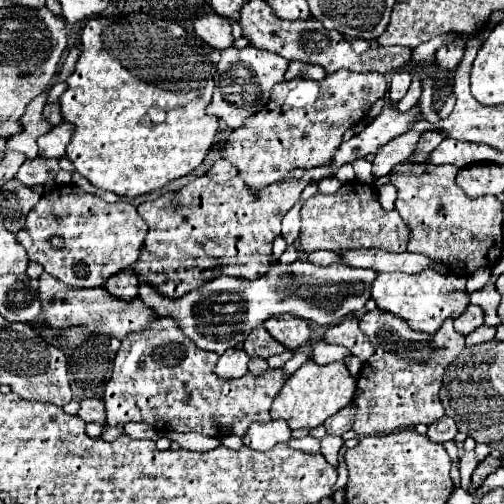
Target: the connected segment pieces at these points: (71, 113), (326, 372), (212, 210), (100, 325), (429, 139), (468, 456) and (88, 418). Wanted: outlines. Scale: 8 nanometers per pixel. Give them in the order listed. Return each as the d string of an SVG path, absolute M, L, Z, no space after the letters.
M96 16L86 22L82 32L84 50L74 74L66 80L68 90L60 96L64 120L76 126L66 156L72 160L76 172L80 172L92 186L110 190L118 196L136 198L160 190L176 178L192 174L202 164L220 130L218 118L206 116L204 112L214 90L206 86L202 94L194 94L194 90L190 90L190 94L174 94L174 90L158 90L158 86L150 86L150 82L138 82L118 58L106 54L106 46L102 46L102 26L106 26L106 16Z
M308 360L302 364L302 368L294 376L290 376L284 382L280 394L274 398L270 416L274 420L284 418L290 428L316 428L324 424L326 418L330 418L332 414L348 406L352 402L354 390L356 390L356 378L348 372L344 362L318 366L316 362Z
M388 102L372 124L338 146L330 166L306 170L302 178L274 182L262 192L250 192L250 188L240 178L218 184L206 176L200 176L176 192L166 192L152 202L140 204L138 214L148 224L148 234L142 242L142 254L132 270L140 282L150 284L166 298L180 298L182 294L188 294L200 284L210 282L222 274L246 280L266 274L270 268L272 242L276 236L280 236L282 218L298 202L302 190L334 176L342 164L376 152L392 138L404 134L418 120L418 116L418 106L406 114L400 114L396 106Z
M46 272L40 276L40 300L42 300L42 312L46 316L46 322L52 328L84 326L90 332L104 334L104 336L118 338L118 340L122 340L124 336L128 336L132 332L140 332L144 326L148 326L156 318L154 310L150 310L140 298L126 304L118 298L112 298L104 288L76 290L76 288L70 288L66 284L58 282L58 278L54 278Z
M424 132L416 144L416 152L410 156L410 162L412 164L430 162L430 152L436 150L442 140L444 140L444 136L440 132Z
M474 450L465 452L460 459L460 487L463 490L468 491L471 484L471 476L475 468L478 466L479 462L477 461Z
M96 398L82 400L76 416L80 416L84 422L98 422L98 424L104 424L106 422L104 404L102 404L102 400L96 400Z

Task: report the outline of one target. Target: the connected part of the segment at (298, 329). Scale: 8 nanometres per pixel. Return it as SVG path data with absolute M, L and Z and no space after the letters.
M282 316L282 318L268 318L264 322L264 328L282 342L288 350L296 350L308 342L310 328L304 318L298 316Z

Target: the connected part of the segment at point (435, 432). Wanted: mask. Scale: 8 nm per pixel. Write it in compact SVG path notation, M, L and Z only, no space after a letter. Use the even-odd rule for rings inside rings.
M444 416L444 418L436 420L434 424L430 424L428 438L434 440L434 442L448 442L448 440L454 440L456 432L458 432L458 428L456 428L454 420L448 418L448 416Z

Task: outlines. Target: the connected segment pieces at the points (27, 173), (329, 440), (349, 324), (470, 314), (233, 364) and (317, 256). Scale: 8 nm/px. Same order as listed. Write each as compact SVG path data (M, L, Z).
M34 158L34 160L26 160L20 166L16 178L32 188L36 184L50 184L58 174L58 170L60 170L58 158Z
M326 434L326 436L320 440L320 444L322 444L320 452L322 452L324 458L328 460L328 464L332 464L334 468L338 468L338 452L340 452L344 440L342 440L340 436L330 436L330 434Z
M346 318L342 324L336 324L326 330L324 340L328 344L340 344L346 346L354 356L360 358L360 362L366 362L372 354L374 348L366 334L358 328L358 318Z
M470 304L468 308L466 308L466 312L460 316L460 318L456 318L454 320L454 328L460 332L460 334L470 334L470 332L474 332L478 326L482 326L482 308L478 308L478 306L474 306L474 304Z
M230 348L218 358L218 362L214 366L214 374L218 374L224 380L240 378L248 372L248 362L250 362L250 356L244 350Z
M312 252L312 254L308 254L308 260L314 262L314 264L324 264L324 266L342 262L340 256L338 256L338 252Z

